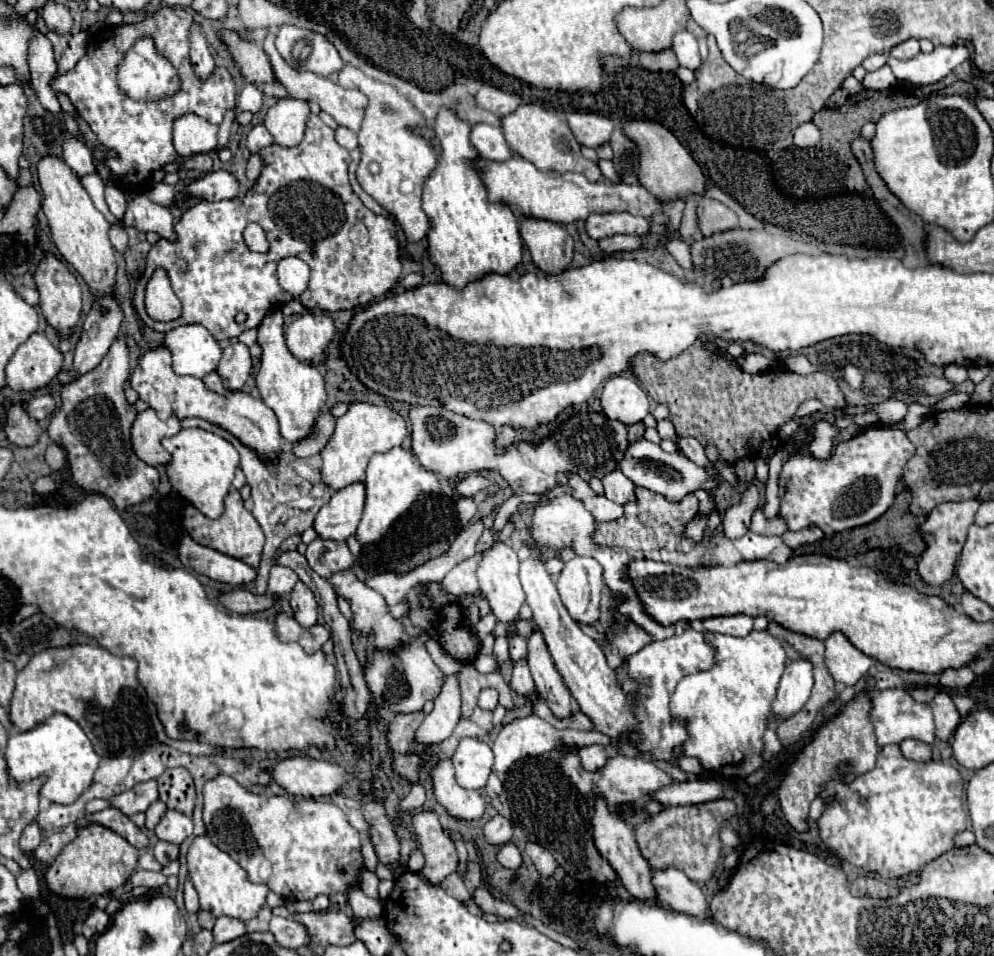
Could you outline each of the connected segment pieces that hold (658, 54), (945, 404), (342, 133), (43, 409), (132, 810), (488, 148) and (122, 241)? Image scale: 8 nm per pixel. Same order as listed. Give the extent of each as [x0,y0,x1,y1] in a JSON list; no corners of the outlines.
[[641,49,677,71],[933,393,969,411],[335,127,358,145],[25,395,55,421],[111,779,157,817],[471,123,513,163],[109,223,127,253]]

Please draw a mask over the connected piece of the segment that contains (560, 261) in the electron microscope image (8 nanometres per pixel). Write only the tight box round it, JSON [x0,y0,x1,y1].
[519,217,573,271]

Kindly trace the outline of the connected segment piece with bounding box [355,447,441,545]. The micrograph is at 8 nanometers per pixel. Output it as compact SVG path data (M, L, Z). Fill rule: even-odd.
M393 447L387 453L375 453L369 461L369 467L367 467L367 477L365 477L367 499L365 499L365 511L363 511L361 523L355 533L357 541L361 545L369 545L369 543L379 541L391 529L391 525L399 517L409 513L413 507L417 507L419 499L427 493L429 495L441 493L439 479L435 473L421 467L411 451L405 451L401 447Z

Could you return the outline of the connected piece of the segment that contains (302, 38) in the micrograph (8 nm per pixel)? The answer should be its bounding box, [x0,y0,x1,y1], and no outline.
[275,27,343,77]

